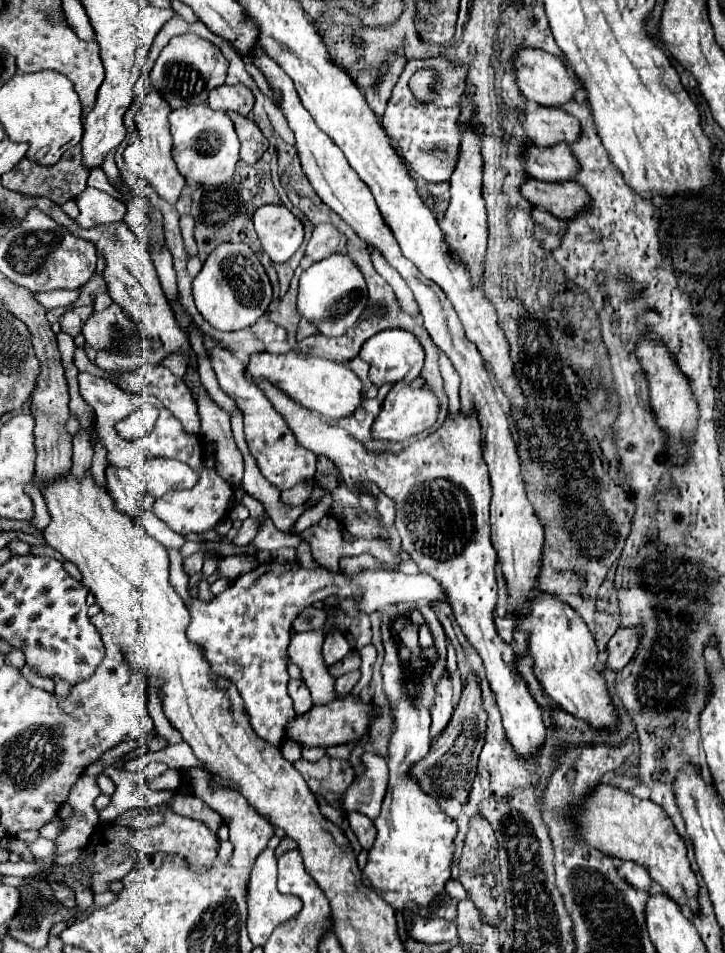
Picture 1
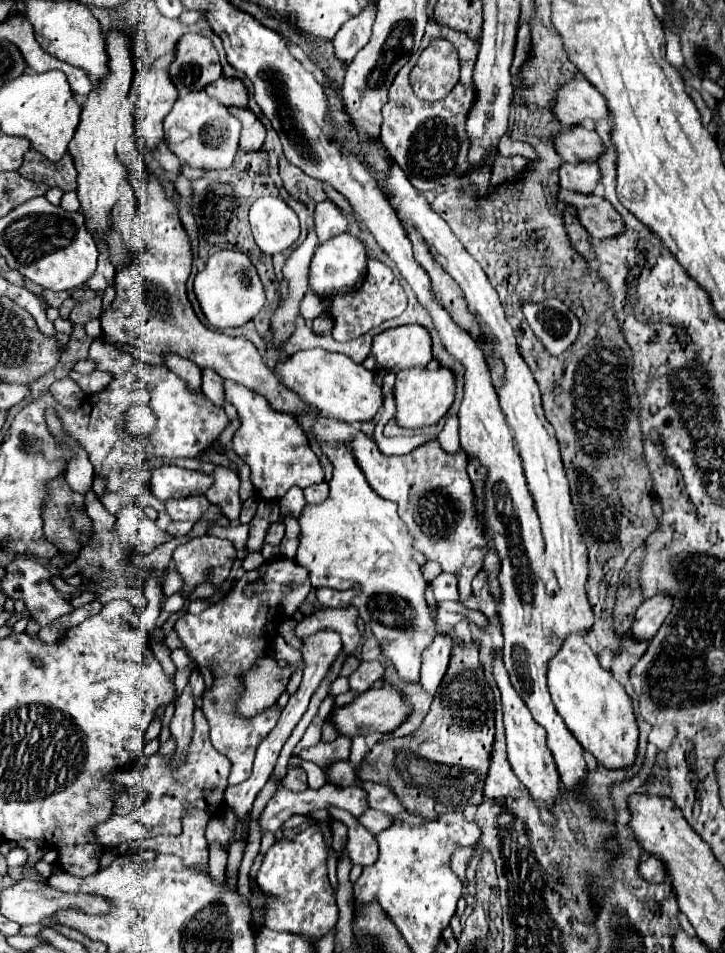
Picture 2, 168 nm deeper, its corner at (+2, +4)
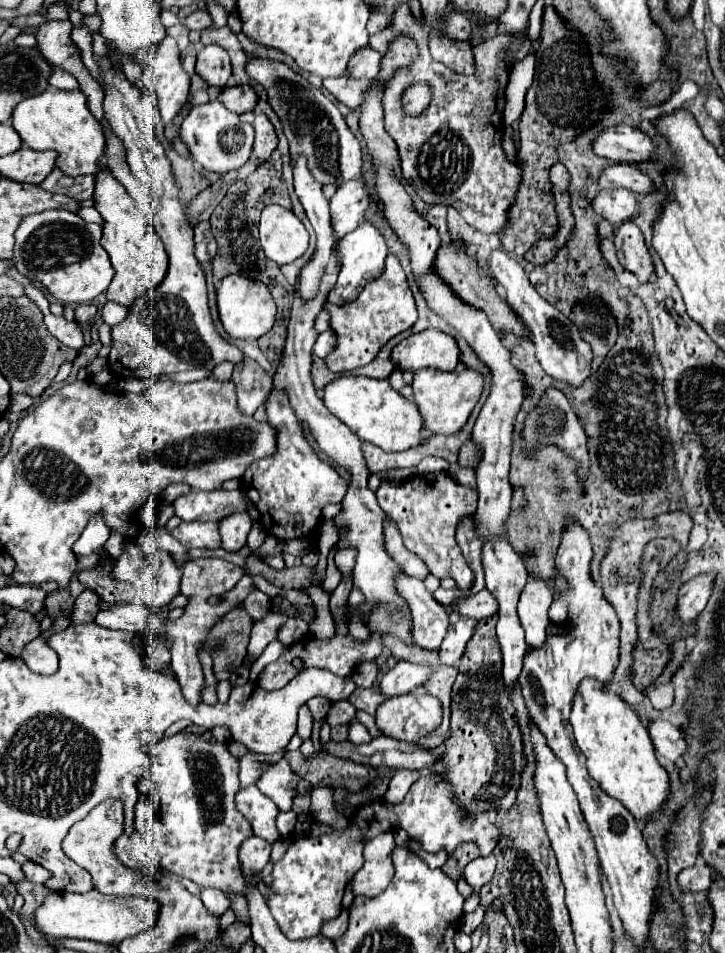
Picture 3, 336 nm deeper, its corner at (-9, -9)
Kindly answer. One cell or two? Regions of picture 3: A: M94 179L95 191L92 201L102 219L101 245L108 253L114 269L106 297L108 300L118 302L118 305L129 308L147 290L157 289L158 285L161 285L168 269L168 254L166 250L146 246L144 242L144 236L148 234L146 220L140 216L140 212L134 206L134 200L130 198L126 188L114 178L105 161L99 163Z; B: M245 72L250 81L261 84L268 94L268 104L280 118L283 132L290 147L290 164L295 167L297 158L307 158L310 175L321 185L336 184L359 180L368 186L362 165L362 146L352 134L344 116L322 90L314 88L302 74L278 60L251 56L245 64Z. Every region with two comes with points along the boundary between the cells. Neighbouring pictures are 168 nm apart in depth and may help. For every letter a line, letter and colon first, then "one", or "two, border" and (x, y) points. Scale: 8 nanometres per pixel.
A: one
B: one

